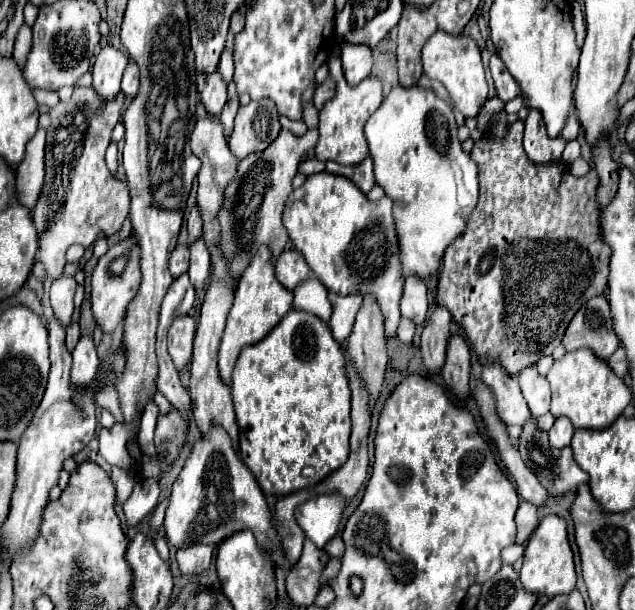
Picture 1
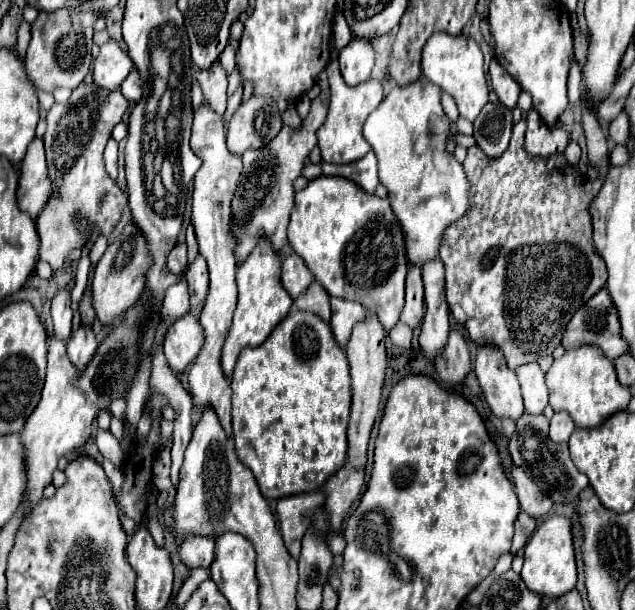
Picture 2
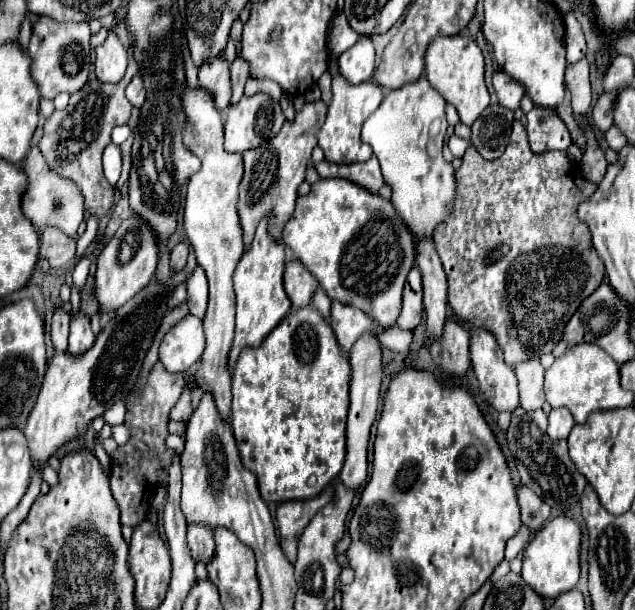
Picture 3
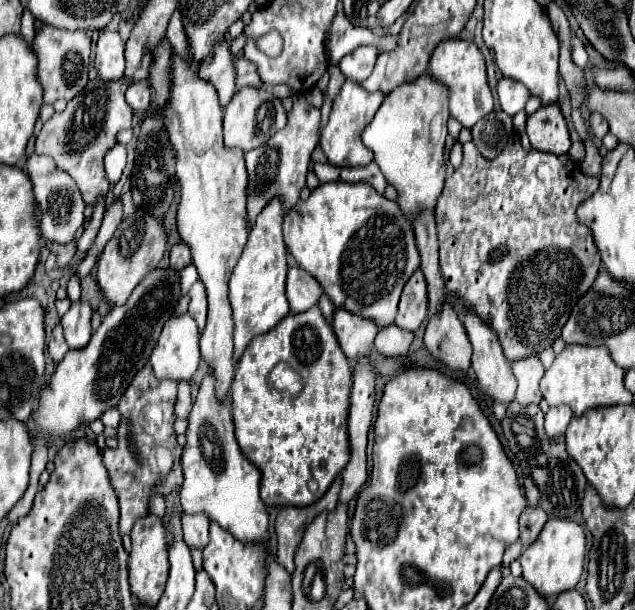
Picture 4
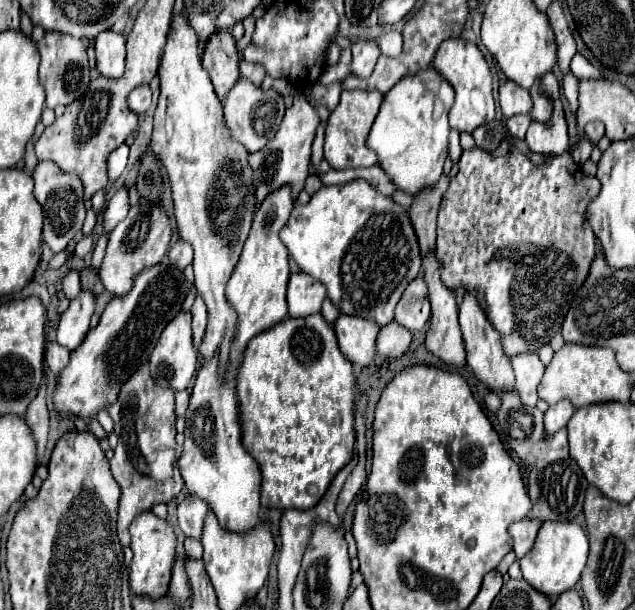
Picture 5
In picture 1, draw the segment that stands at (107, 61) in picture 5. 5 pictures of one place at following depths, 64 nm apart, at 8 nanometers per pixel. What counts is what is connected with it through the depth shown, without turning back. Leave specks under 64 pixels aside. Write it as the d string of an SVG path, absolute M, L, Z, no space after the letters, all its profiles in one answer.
M106 44L100 54L96 56L92 76L94 76L94 90L102 100L112 100L120 92L120 80L128 66L128 56L124 56L112 44Z

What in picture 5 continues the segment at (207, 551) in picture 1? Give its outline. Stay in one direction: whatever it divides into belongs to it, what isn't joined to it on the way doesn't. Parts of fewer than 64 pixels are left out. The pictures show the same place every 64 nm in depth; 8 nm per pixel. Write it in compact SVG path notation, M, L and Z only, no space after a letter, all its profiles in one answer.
M186 496L184 502L178 504L178 526L186 536L200 538L204 516L208 512L208 504L202 498Z

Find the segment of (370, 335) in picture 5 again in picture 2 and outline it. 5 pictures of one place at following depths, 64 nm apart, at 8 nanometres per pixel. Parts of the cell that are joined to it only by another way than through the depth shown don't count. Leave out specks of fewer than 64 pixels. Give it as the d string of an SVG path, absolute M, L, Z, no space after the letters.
M330 298L330 304L332 304L332 320L330 320L330 326L332 326L332 332L334 332L336 342L344 348L348 344L350 336L352 336L354 326L364 320L366 310L358 302L340 300L340 298Z

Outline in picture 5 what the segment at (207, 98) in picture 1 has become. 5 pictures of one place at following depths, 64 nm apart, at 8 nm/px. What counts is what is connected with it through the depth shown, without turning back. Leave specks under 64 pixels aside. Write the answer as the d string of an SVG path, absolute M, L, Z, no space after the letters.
M216 30L202 52L202 66L212 78L214 90L220 100L224 100L226 92L240 78L240 54L230 30Z

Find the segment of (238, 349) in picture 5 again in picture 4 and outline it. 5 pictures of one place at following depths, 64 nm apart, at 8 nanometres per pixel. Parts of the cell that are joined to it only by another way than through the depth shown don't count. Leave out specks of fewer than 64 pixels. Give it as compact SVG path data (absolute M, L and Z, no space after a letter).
M280 196L272 198L262 212L256 218L256 224L252 226L248 234L248 242L244 246L244 252L232 272L232 278L228 282L228 298L234 310L234 364L240 360L244 348L256 334L264 334L272 330L282 318L288 316L290 308L284 296L286 290L286 274L288 274L288 262L286 262L286 246L282 240L282 222L286 216L284 200Z

